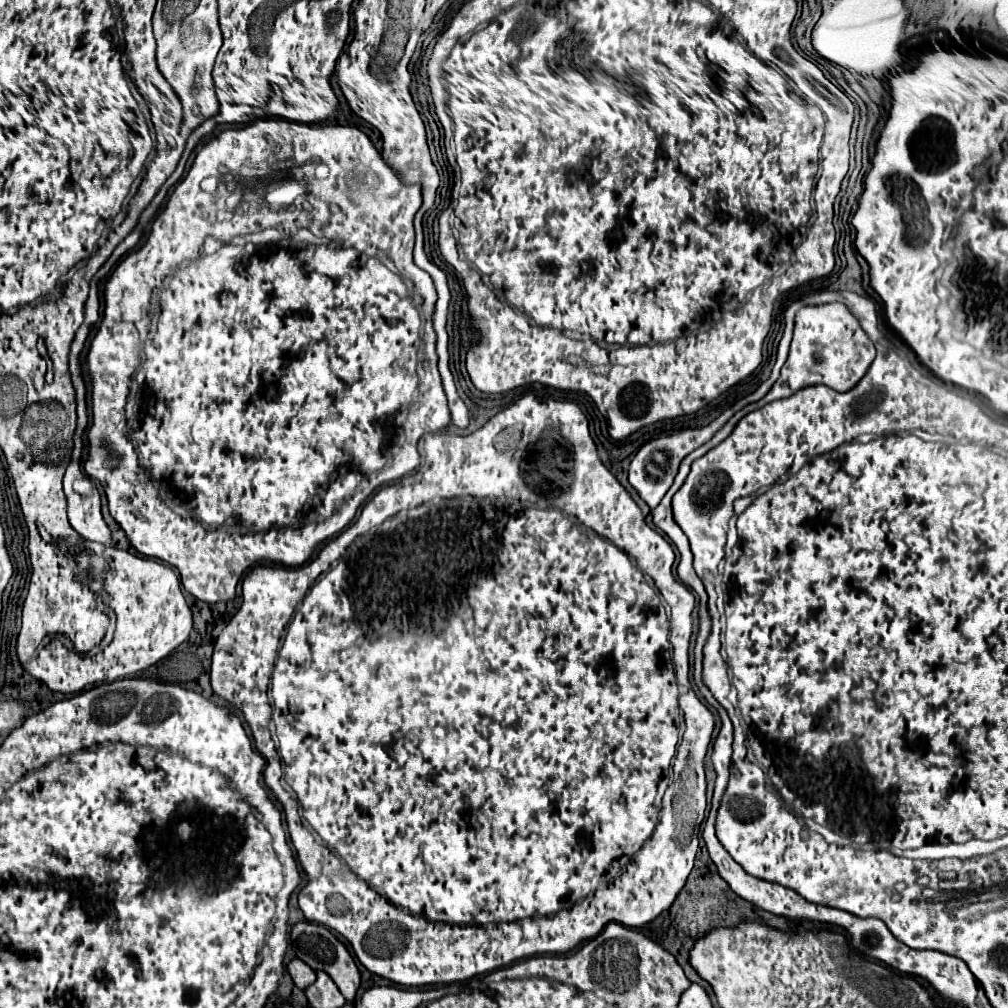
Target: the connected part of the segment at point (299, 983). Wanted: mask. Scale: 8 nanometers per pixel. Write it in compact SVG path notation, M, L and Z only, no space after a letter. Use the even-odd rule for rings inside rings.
M292 959L288 963L288 973L290 973L290 977L298 989L304 989L310 983L314 983L314 977L316 977L316 973L306 963L302 963L300 959Z

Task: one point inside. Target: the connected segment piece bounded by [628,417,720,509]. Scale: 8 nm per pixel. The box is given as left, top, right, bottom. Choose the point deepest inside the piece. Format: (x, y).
(652, 471)

